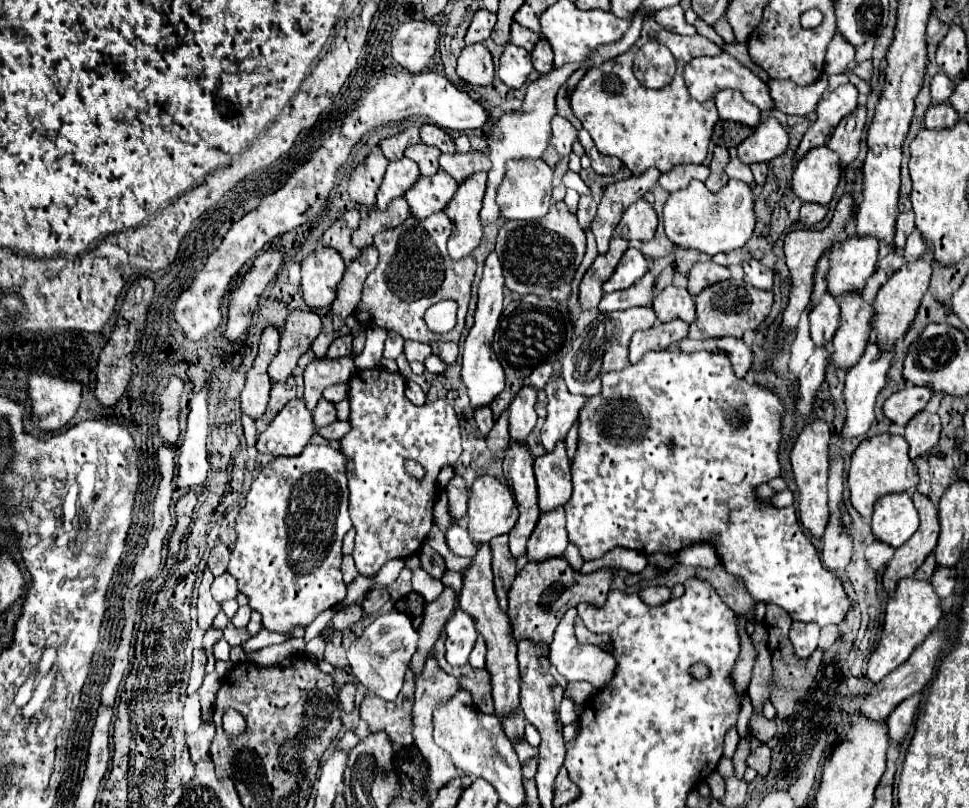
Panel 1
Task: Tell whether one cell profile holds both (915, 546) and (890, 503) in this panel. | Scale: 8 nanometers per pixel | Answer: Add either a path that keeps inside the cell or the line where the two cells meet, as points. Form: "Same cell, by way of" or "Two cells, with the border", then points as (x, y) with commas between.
Two cells, with the border (896, 549), (905, 544), (917, 532), (920, 526), (918, 510), (915, 508), (911, 492)

